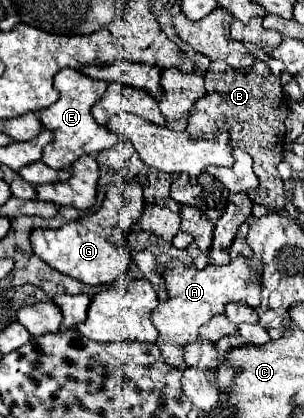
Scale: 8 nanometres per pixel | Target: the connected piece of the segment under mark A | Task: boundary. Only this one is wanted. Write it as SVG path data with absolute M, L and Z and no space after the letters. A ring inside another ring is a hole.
M238 255L228 265L206 265L204 269L198 269L196 265L188 267L178 259L170 259L166 263L166 273L162 275L168 289L168 301L160 303L152 313L152 323L160 333L156 345L160 347L166 363L178 369L186 369L186 363L182 359L184 347L198 335L196 331L200 325L208 323L210 317L222 315L226 311L228 301L242 301L250 307L258 307L262 293L260 275L262 273L252 267L250 259L244 255Z

